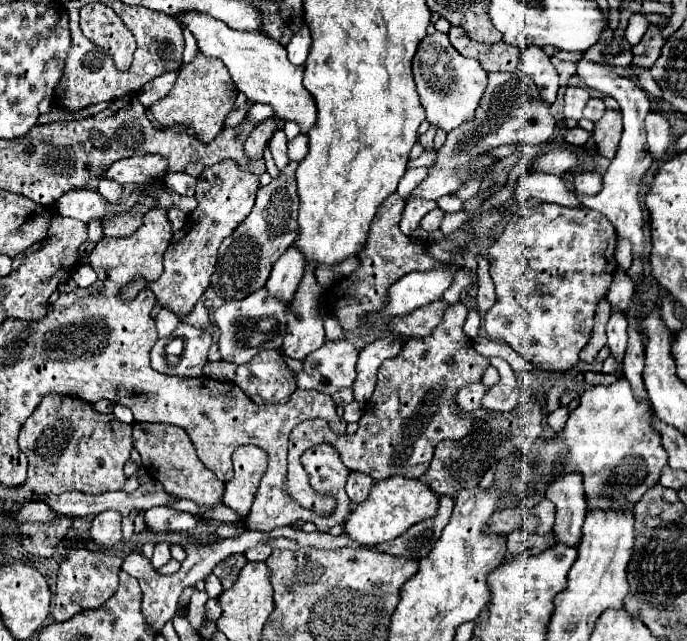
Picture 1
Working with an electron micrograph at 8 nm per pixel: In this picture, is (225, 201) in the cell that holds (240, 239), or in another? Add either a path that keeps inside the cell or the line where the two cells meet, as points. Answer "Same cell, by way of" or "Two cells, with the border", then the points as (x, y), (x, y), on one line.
Two cells, with the border (211, 285), (211, 280), (216, 270), (220, 245), (251, 213), (257, 190), (260, 188)

